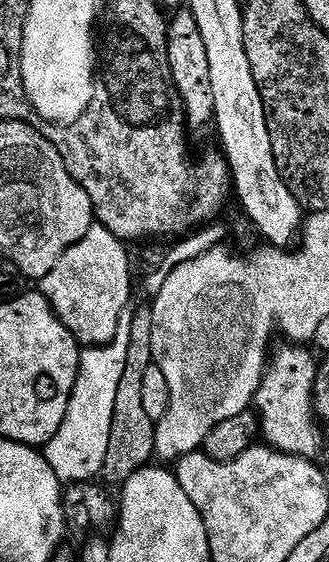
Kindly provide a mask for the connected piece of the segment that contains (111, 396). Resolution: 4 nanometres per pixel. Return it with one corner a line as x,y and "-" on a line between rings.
125,315
117,327
117,335
108,345
93,345
80,352
79,374
73,387
73,395
69,399
69,411
65,411
65,419
57,435
53,435
53,439
49,439
49,443
41,449
44,459
49,467
53,467
60,483
95,481
103,472
105,454
109,452
109,435
113,431
113,415
117,407
117,387
121,387
121,375
125,375
125,359
129,355
130,334
131,317

